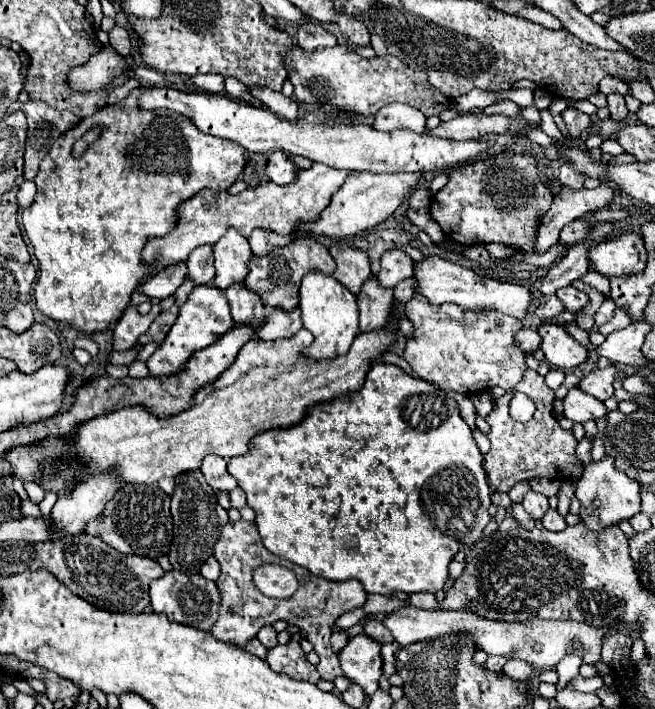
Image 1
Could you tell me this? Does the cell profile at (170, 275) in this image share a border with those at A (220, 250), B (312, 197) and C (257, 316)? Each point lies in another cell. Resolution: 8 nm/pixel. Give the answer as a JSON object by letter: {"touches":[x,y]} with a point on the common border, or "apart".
{"A":"apart","B":{"touches":[170,265]},"C":"apart"}

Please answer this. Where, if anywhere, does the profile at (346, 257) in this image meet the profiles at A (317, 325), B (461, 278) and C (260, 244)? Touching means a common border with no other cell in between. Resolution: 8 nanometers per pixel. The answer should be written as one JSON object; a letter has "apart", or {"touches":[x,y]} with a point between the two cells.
{"A":{"touches":[344,284]},"B":"apart","C":"apart"}

